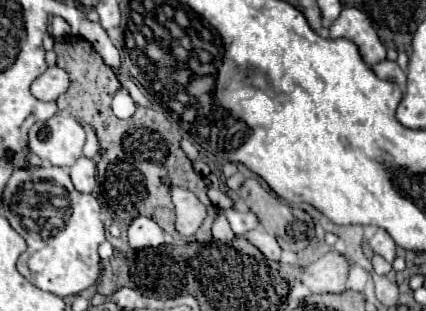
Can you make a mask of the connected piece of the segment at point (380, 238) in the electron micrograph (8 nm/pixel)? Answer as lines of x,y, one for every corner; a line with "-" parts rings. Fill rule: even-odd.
378,228
368,242
370,242
374,254
384,256
388,262
396,260
396,244
394,244
394,240
390,238
390,234
384,228

